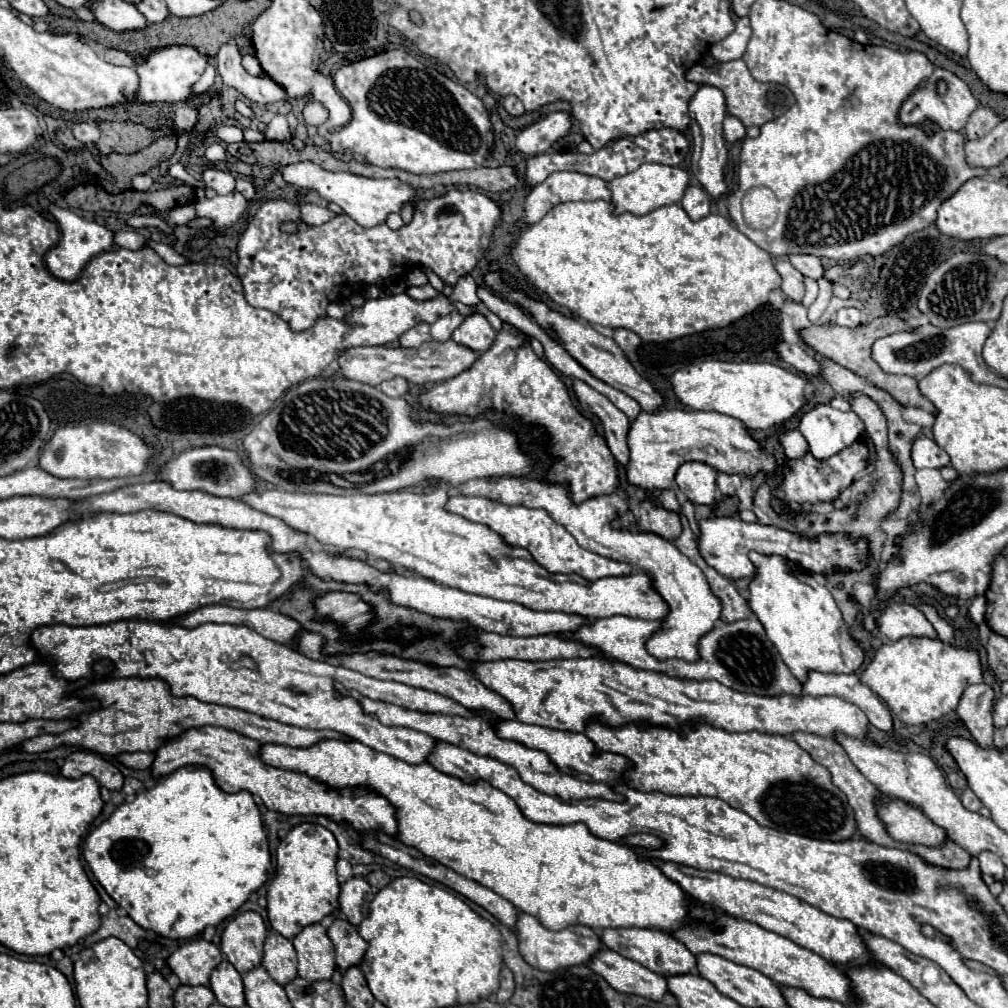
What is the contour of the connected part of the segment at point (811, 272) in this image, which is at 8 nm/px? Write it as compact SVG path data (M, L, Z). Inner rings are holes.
M791 255L789 261L791 261L791 265L793 265L797 271L801 271L805 277L811 277L811 279L815 279L815 281L821 279L823 273L825 273L819 257L813 257L813 255Z

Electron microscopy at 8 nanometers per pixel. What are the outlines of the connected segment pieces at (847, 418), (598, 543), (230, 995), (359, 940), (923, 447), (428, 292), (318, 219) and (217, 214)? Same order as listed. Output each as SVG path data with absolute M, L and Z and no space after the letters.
M817 405L815 409L811 409L809 413L803 415L803 419L799 421L799 431L807 439L809 451L815 459L829 459L829 457L837 455L839 451L843 451L845 447L853 445L861 437L863 421L853 411L843 413L829 405Z
M499 477L495 481L489 479L473 479L459 487L451 487L449 495L481 495L489 499L497 499L507 505L525 505L525 507L541 507L545 509L553 521L563 525L577 543L597 555L623 561L629 565L637 565L645 573L653 577L653 587L659 591L659 595L669 605L669 615L663 621L663 629L655 633L647 641L647 651L657 659L683 659L683 661L695 661L697 655L697 641L699 635L705 635L711 631L715 621L721 615L721 601L711 593L709 583L703 575L703 571L693 565L683 553L677 551L677 547L671 541L665 541L659 535L653 533L641 533L641 531L615 531L611 529L611 519L615 515L621 515L627 511L629 503L625 495L613 493L603 495L595 499L587 499L581 505L571 503L569 491L563 485L551 485L541 479L515 479L515 477Z
M223 961L223 963L219 963L219 967L215 967L215 971L211 973L209 987L215 993L217 1003L227 1005L227 1007L245 1005L241 975L229 961Z
M335 919L333 925L327 929L327 935L335 945L337 965L341 969L361 963L361 959L367 951L367 943L363 941L363 937L359 935L355 925L347 923L345 919Z
M917 437L913 443L913 465L917 469L941 469L949 465L949 455L929 437Z
M427 283L427 285L423 285L423 287L409 287L409 289L407 289L407 295L415 297L415 299L431 299L431 297L437 295L437 291Z
M303 203L301 205L301 223L307 225L323 225L327 221L331 221L335 217L333 211L329 211L327 207L319 207L319 205L311 205L311 203Z
M233 191L229 195L215 195L213 199L203 199L195 203L197 217L207 217L213 221L215 229L223 231L231 227L249 207L249 201L239 193Z

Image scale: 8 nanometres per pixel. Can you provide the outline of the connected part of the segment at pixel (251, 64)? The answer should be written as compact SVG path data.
M244 55L243 67L245 67L245 71L252 76L259 76L263 73L261 65L259 65L259 61L257 61L255 55Z

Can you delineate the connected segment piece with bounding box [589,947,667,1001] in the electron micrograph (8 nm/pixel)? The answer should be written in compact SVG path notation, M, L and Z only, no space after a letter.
M607 947L599 949L591 957L589 967L597 975L603 975L603 979L607 979L615 991L641 995L653 1001L661 1001L667 993L667 981L663 975L657 975L637 961L631 961Z

